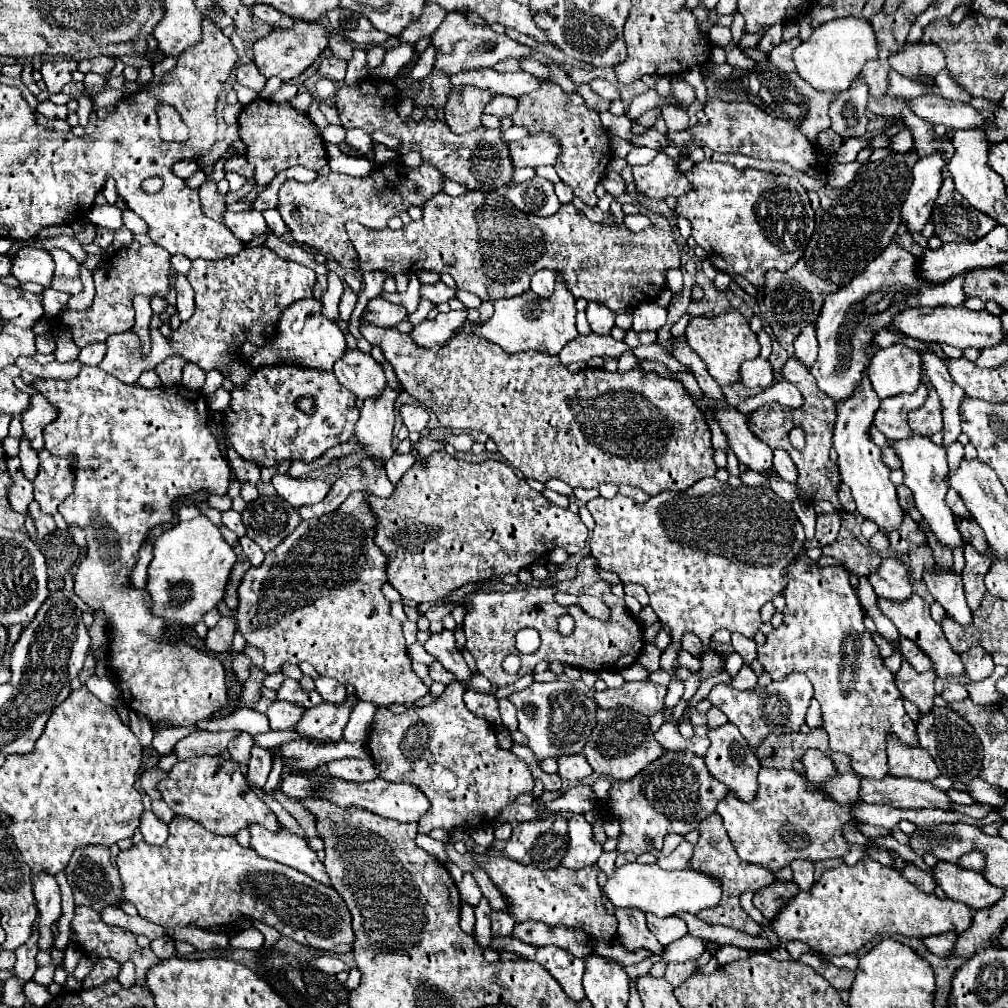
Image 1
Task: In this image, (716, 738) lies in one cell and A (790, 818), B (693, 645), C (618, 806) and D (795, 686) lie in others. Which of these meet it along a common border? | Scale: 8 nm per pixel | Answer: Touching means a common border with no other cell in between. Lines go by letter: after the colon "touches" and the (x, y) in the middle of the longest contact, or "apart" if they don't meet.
A: touches (756, 791)
B: apart
C: touches (714, 776)
D: touches (741, 734)

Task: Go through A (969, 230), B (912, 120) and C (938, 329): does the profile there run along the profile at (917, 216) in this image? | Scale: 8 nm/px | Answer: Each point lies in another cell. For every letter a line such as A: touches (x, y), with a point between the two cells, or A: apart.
A: touches (937, 194)
B: touches (935, 152)
C: apart

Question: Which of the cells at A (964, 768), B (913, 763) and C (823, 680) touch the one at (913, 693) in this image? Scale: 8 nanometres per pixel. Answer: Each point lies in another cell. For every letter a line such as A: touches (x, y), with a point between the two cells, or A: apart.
A: touches (929, 712)
B: apart
C: touches (898, 688)

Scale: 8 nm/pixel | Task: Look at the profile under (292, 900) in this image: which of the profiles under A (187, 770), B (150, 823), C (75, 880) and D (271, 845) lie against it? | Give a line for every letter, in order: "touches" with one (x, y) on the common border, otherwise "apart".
A: touches (204, 826)
B: touches (161, 844)
C: touches (119, 876)
D: touches (289, 866)

